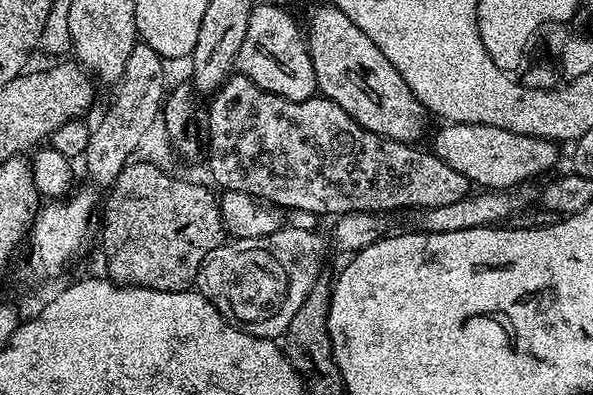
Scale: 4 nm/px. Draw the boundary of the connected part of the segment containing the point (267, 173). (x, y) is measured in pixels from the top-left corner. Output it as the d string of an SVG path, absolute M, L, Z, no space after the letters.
M238 73L226 79L210 99L207 163L223 191L249 193L287 211L309 209L309 213L320 217L338 217L354 211L388 213L402 207L437 209L454 205L472 194L473 185L465 173L457 173L457 169L438 159L430 150L422 151L422 146L398 143L365 129L331 99L312 97L305 101L289 101L261 89L249 77Z

